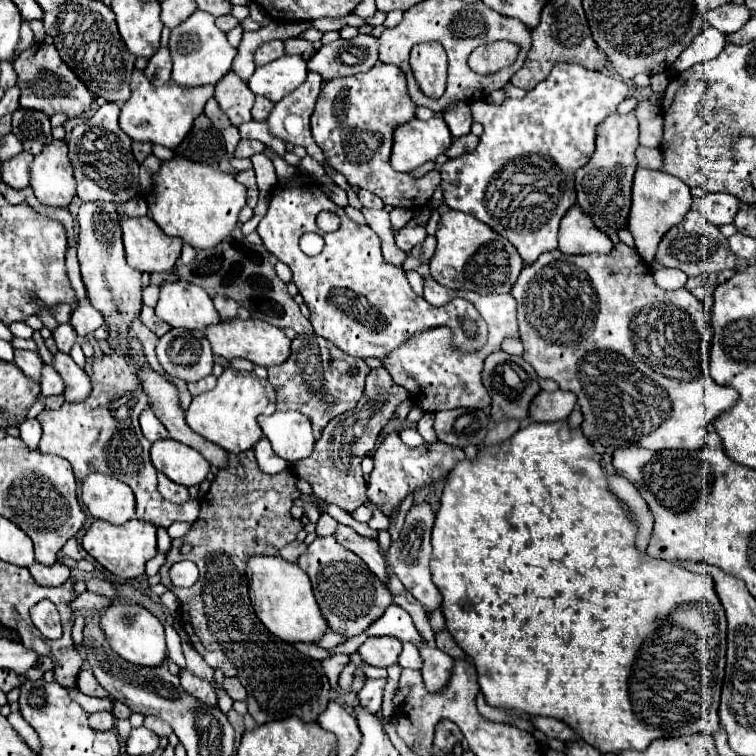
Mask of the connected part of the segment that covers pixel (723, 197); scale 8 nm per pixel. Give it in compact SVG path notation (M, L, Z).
M708 192L704 198L694 200L694 208L702 212L712 224L722 226L734 220L734 214L740 210L740 200L732 194L722 192Z

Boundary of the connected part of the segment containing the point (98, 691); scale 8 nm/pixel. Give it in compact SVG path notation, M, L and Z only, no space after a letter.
M84 668L78 676L78 688L82 694L88 694L88 696L98 696L98 698L112 698L100 684L98 680L94 678L92 670L90 668Z

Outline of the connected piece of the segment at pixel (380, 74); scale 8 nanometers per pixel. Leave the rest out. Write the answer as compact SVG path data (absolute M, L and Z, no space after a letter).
M378 62L370 72L334 78L322 86L316 108L310 118L314 142L322 148L328 164L344 174L352 186L370 190L384 204L420 210L432 198L440 184L440 172L432 170L422 180L400 174L390 166L394 128L414 118L414 102L406 92L406 78L396 66Z

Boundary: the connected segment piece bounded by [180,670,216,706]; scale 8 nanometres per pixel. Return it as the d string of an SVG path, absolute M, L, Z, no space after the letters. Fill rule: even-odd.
M184 670L184 674L180 676L180 682L182 682L182 688L184 688L188 694L194 694L194 698L198 698L202 704L206 704L206 706L216 706L214 688L212 688L206 680L202 680L202 678L190 674L188 670Z

